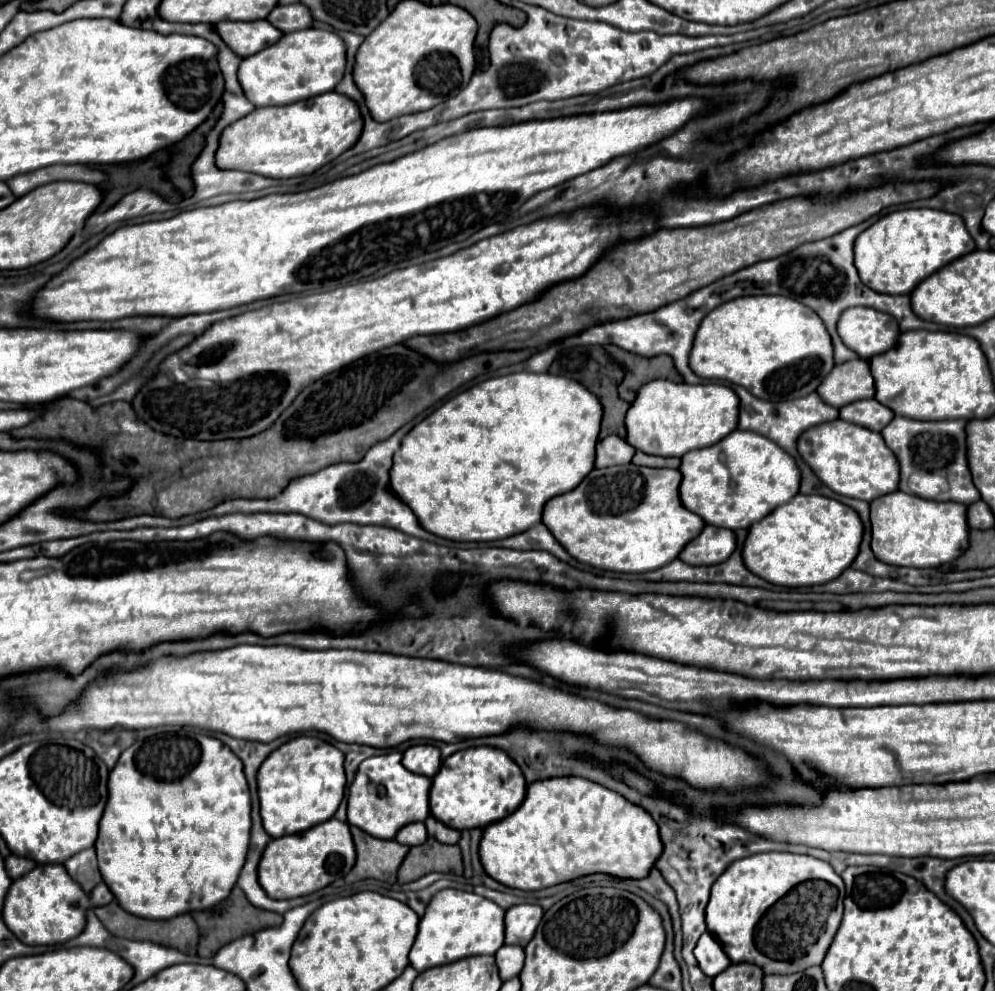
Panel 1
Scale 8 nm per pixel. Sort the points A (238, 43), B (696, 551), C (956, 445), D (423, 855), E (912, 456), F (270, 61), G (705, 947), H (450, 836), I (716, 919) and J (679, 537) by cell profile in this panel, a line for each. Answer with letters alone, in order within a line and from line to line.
A
B
C E
D
F
G
H
I
J

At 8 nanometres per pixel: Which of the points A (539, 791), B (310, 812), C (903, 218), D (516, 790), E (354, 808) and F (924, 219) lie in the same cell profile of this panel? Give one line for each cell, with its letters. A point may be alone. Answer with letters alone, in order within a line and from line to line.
A
B
C F
D
E

